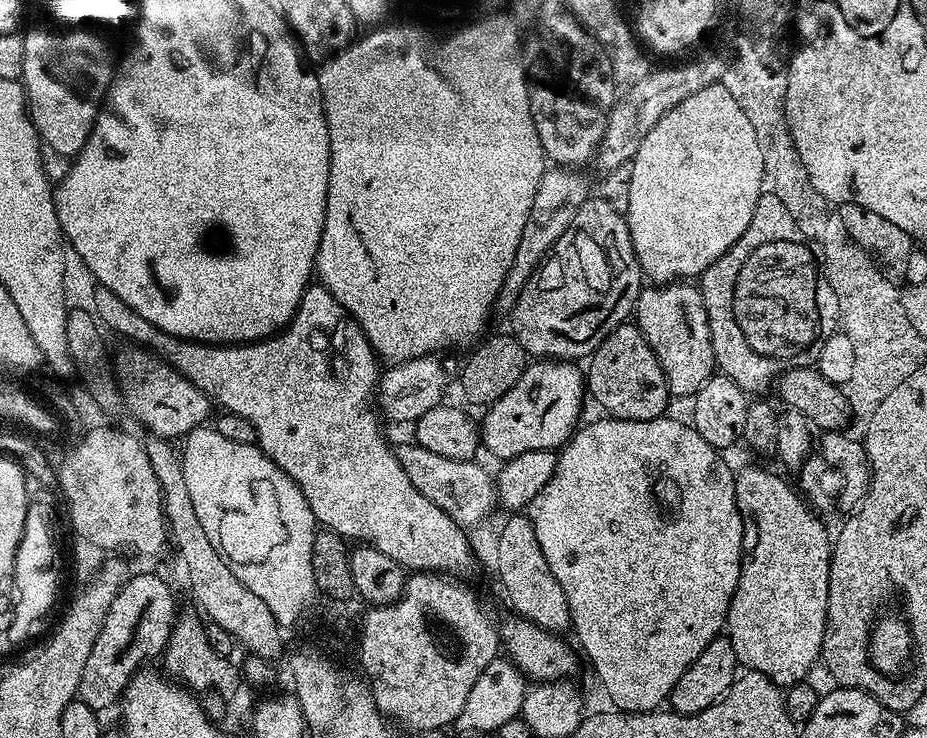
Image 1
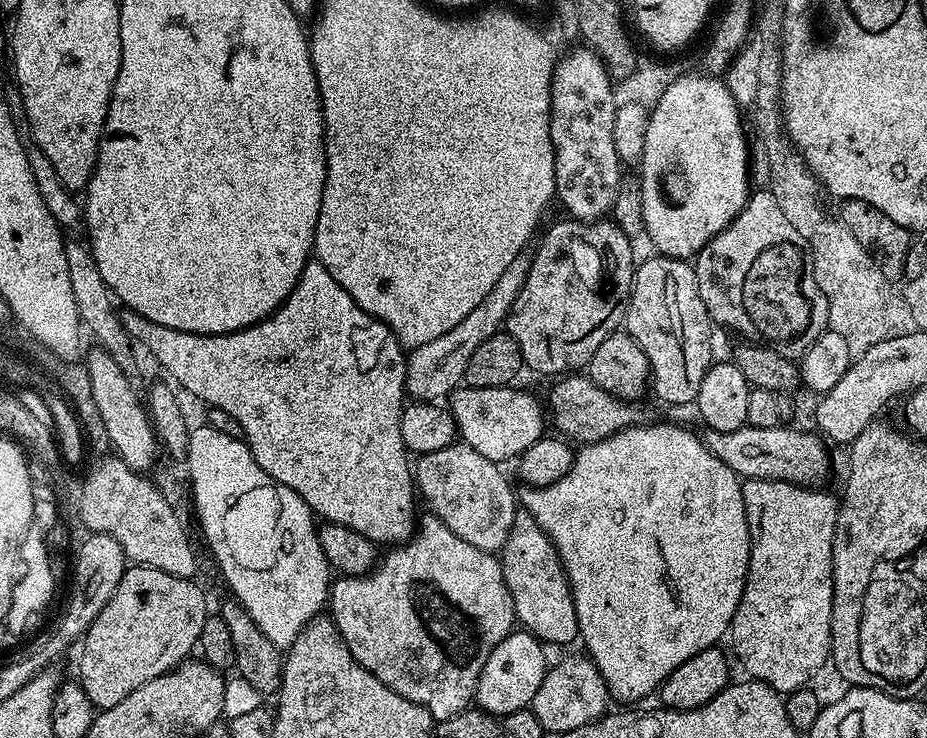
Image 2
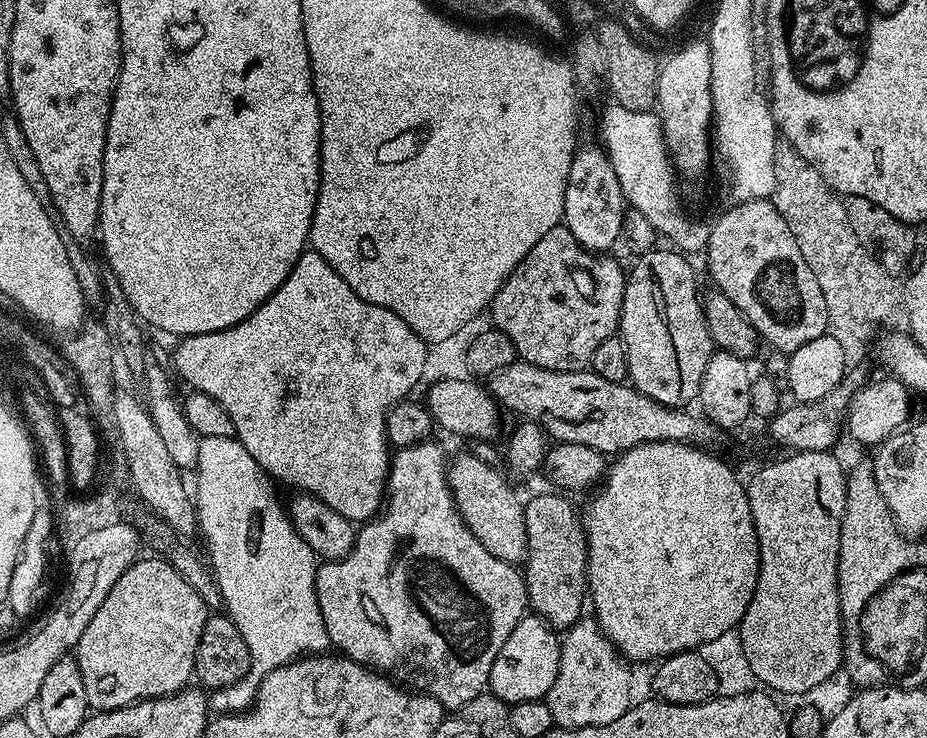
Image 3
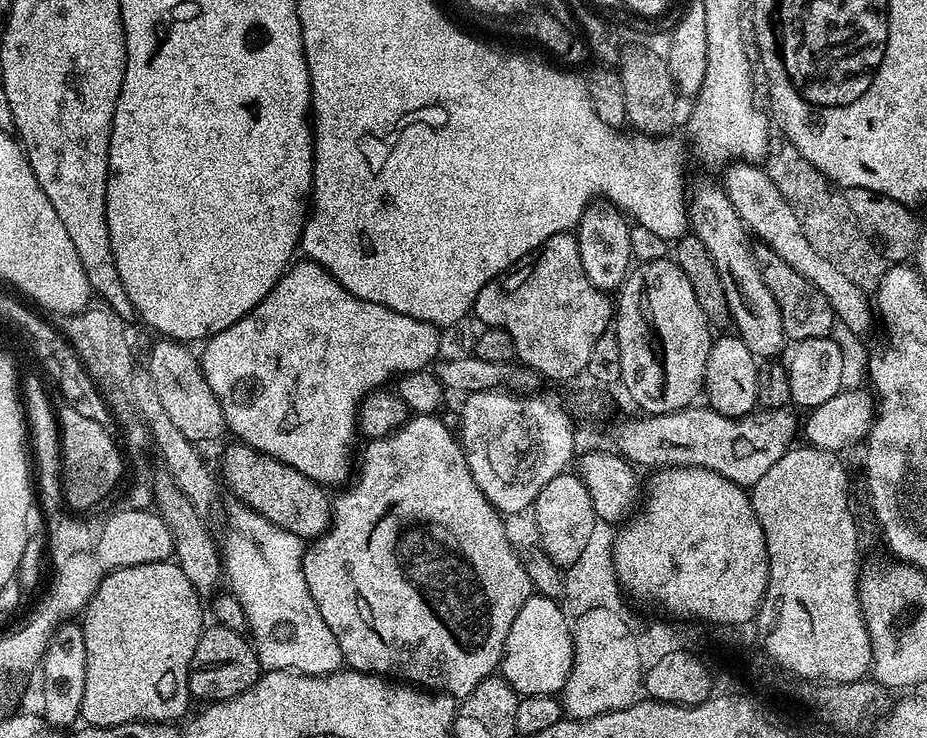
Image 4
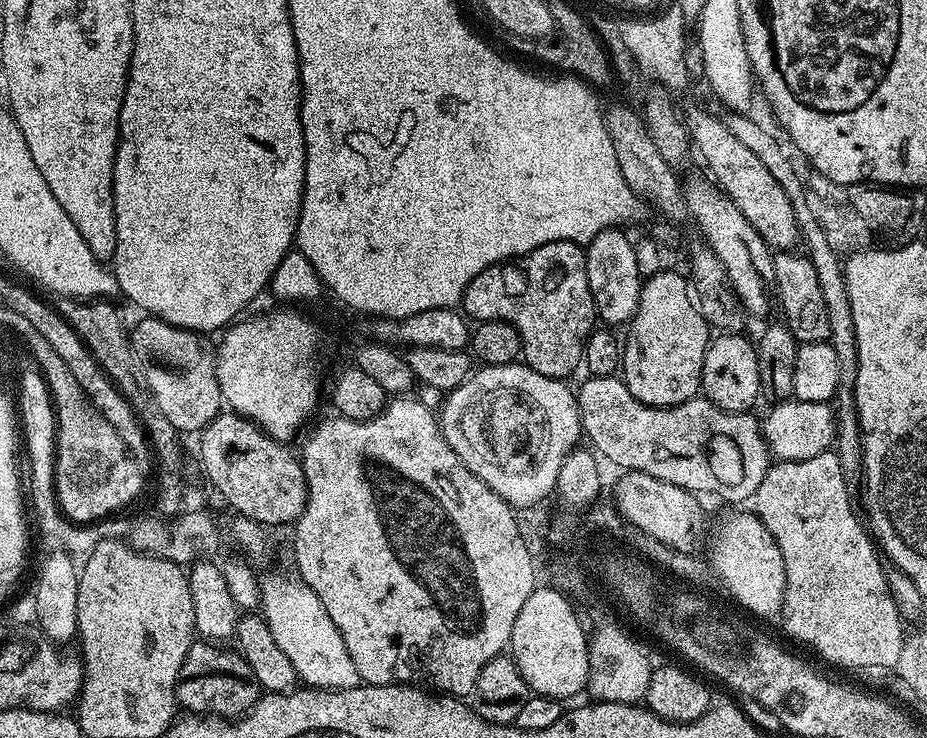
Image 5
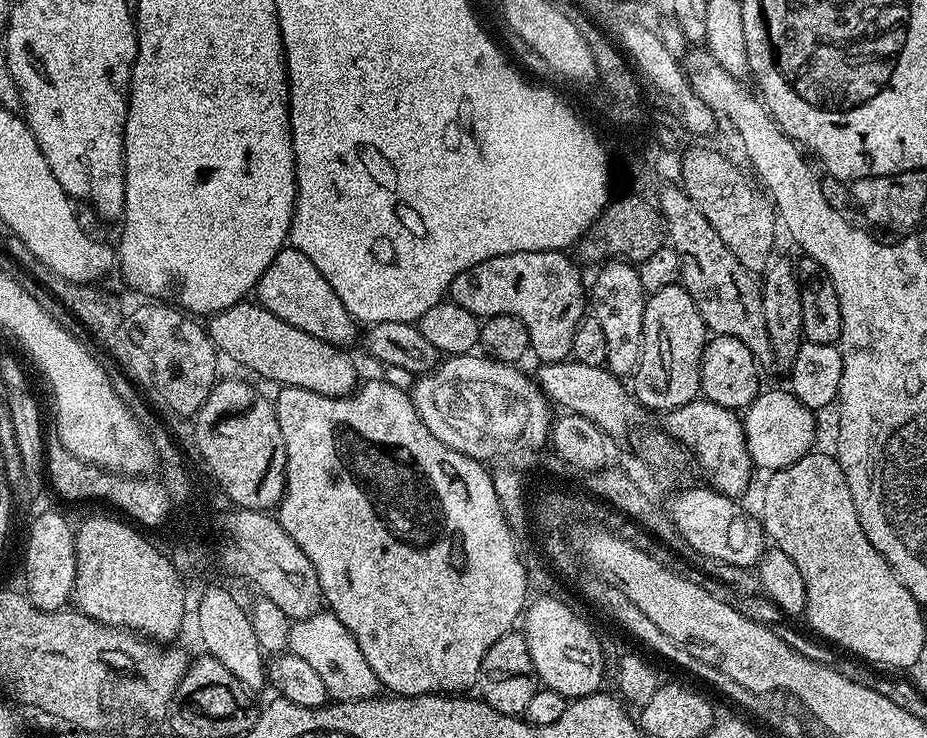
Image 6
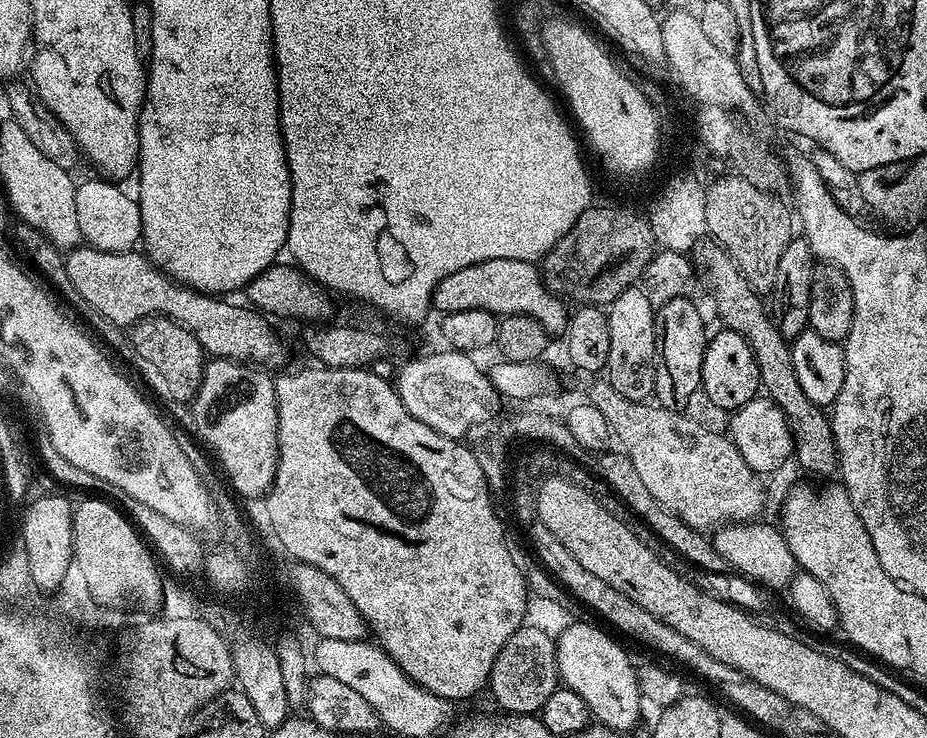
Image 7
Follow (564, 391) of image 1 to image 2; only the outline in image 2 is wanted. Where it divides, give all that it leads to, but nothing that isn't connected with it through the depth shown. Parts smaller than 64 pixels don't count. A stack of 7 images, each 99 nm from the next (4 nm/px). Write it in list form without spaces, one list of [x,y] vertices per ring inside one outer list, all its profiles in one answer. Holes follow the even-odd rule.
[[[461,386],[450,397],[450,411],[456,423],[459,439],[499,466],[505,463],[504,460],[515,461],[546,432],[546,408],[541,397],[539,400],[528,392],[519,392],[516,386]]]

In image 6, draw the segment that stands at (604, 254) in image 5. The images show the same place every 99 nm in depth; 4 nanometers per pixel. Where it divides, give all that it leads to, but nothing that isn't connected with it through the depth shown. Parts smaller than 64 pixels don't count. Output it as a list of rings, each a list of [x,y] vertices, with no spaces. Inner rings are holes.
[[[610,259],[599,265],[600,273],[590,284],[590,312],[606,334],[608,371],[621,378],[628,378],[639,369],[644,335],[644,302],[646,293],[640,281],[639,271],[624,259]]]

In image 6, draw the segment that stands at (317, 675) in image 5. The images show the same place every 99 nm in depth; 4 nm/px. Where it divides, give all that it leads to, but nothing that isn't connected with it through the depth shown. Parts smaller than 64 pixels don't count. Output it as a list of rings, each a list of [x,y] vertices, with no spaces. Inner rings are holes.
[[[324,615],[291,625],[291,651],[306,662],[310,662],[311,668],[322,677],[322,682],[326,682],[328,695],[333,701],[351,702],[375,697],[379,693],[376,691],[381,691],[382,685],[374,670],[370,668],[370,662],[366,662],[366,658],[362,656],[358,642],[354,642],[350,630],[342,626],[337,616]]]

